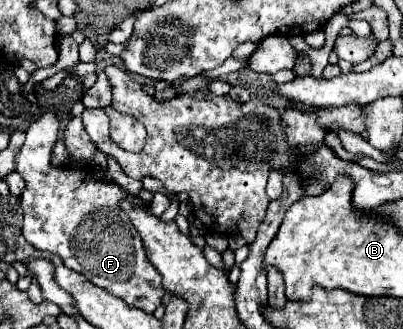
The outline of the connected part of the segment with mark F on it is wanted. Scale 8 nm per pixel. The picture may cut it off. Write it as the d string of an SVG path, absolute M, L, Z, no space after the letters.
M42 109L42 113L32 119L26 131L26 143L16 153L16 173L20 173L25 181L20 195L24 239L42 251L58 255L68 269L84 275L90 283L120 297L128 305L154 313L164 295L162 277L146 259L146 247L138 237L138 231L134 231L130 217L118 207L118 203L130 199L148 211L150 205L114 181L96 179L92 167L72 169L52 165L52 149L58 141L58 131L58 111Z

